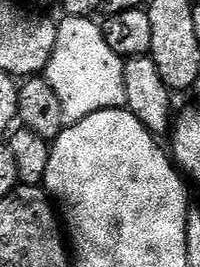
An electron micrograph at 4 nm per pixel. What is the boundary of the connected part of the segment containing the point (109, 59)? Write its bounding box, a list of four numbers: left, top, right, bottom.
[42,16,126,122]

